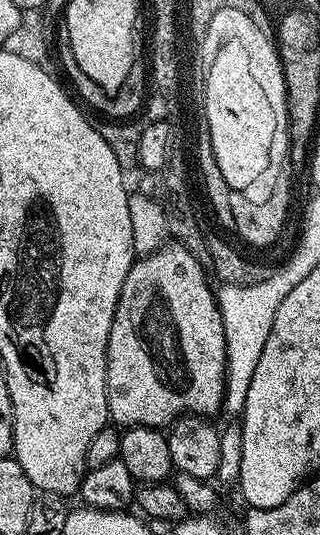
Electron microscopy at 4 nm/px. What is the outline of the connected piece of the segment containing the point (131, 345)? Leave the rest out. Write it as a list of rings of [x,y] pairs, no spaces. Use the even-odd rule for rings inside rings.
[[[165,243],[153,253],[145,253],[139,259],[133,260],[130,271],[126,275],[126,283],[122,283],[122,291],[118,295],[118,307],[114,311],[114,323],[110,327],[108,340],[108,416],[117,426],[145,425],[151,429],[163,430],[179,417],[195,415],[211,418],[212,413],[224,409],[224,372],[228,369],[226,339],[214,289],[213,286],[208,286],[209,274],[204,273],[207,273],[205,266],[200,265],[198,260],[186,251],[186,247],[177,243]]]

